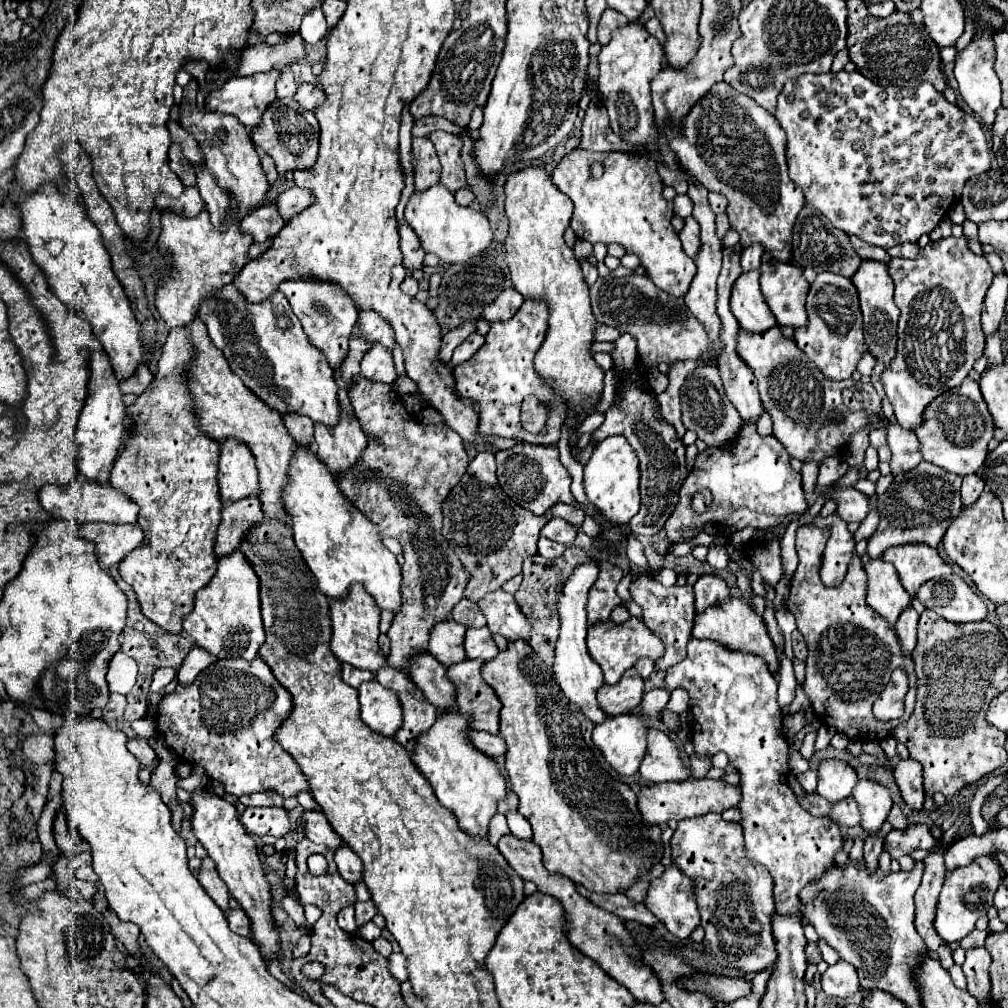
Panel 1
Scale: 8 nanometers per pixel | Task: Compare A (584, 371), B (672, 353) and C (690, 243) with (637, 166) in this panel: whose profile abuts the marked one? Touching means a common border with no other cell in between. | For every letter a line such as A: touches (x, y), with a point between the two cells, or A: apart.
A: touches (565, 197)
B: touches (660, 288)
C: touches (682, 249)

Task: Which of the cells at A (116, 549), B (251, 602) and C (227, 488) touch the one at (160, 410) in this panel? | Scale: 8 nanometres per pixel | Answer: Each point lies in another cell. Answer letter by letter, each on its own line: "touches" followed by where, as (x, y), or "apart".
A: touches (139, 546)
B: touches (197, 592)
C: touches (216, 475)

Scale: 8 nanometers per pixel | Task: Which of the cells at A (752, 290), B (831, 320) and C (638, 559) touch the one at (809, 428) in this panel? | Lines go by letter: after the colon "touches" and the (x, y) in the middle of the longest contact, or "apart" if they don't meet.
A: touches (756, 332)
B: touches (816, 364)
C: apart

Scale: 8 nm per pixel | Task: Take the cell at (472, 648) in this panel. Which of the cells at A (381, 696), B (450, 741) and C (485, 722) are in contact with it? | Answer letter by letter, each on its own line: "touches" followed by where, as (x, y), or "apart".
A: apart
B: apart
C: touches (475, 658)

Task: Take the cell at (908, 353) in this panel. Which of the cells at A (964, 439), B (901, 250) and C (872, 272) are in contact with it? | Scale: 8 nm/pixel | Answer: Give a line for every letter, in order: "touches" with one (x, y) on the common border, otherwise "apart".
A: touches (934, 398)
B: touches (907, 258)
C: touches (899, 313)

